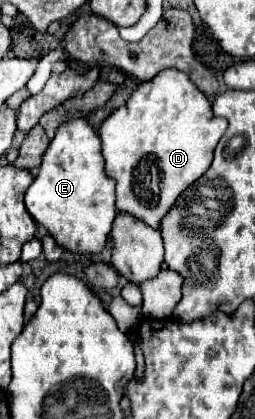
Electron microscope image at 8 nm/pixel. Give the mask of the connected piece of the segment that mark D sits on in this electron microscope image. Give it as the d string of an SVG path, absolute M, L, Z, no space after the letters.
M164 70L158 78L142 82L130 100L114 110L98 130L104 170L116 182L118 212L132 214L160 230L176 198L208 170L226 126L226 118L212 114L208 98L196 90L184 72Z

